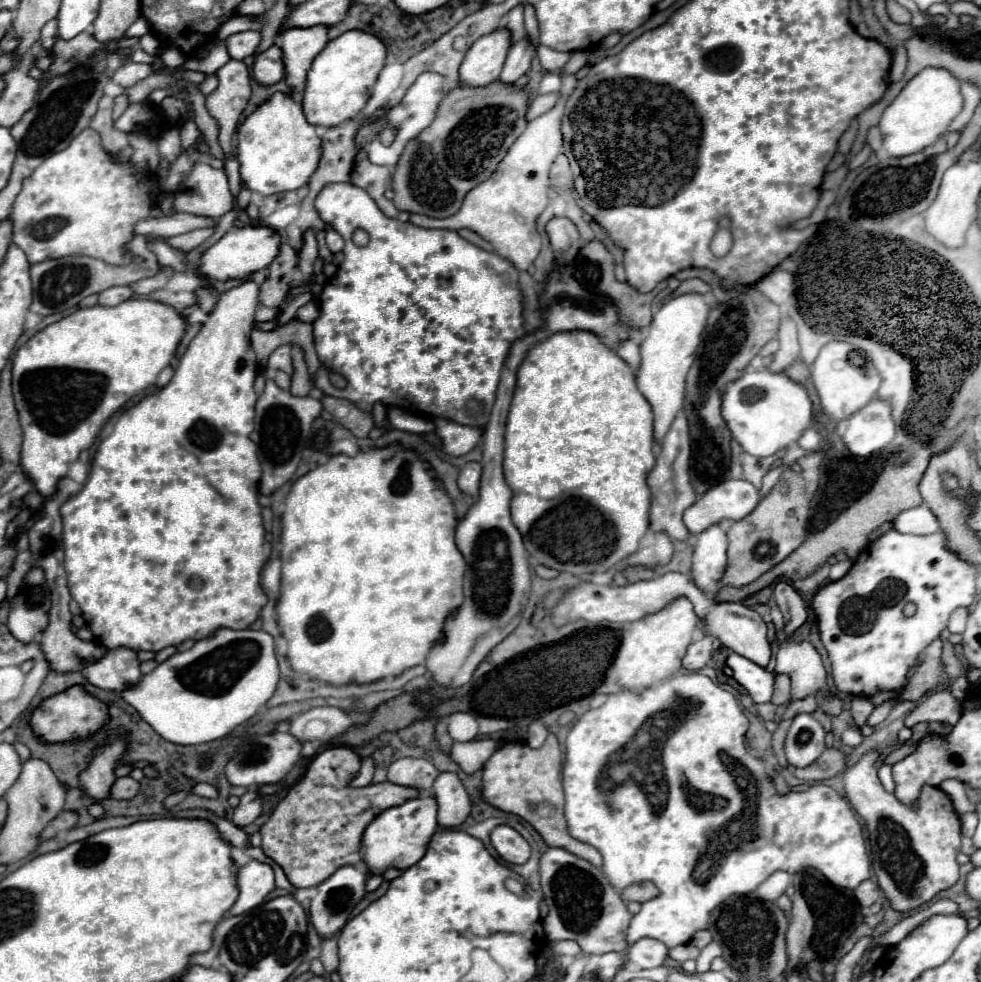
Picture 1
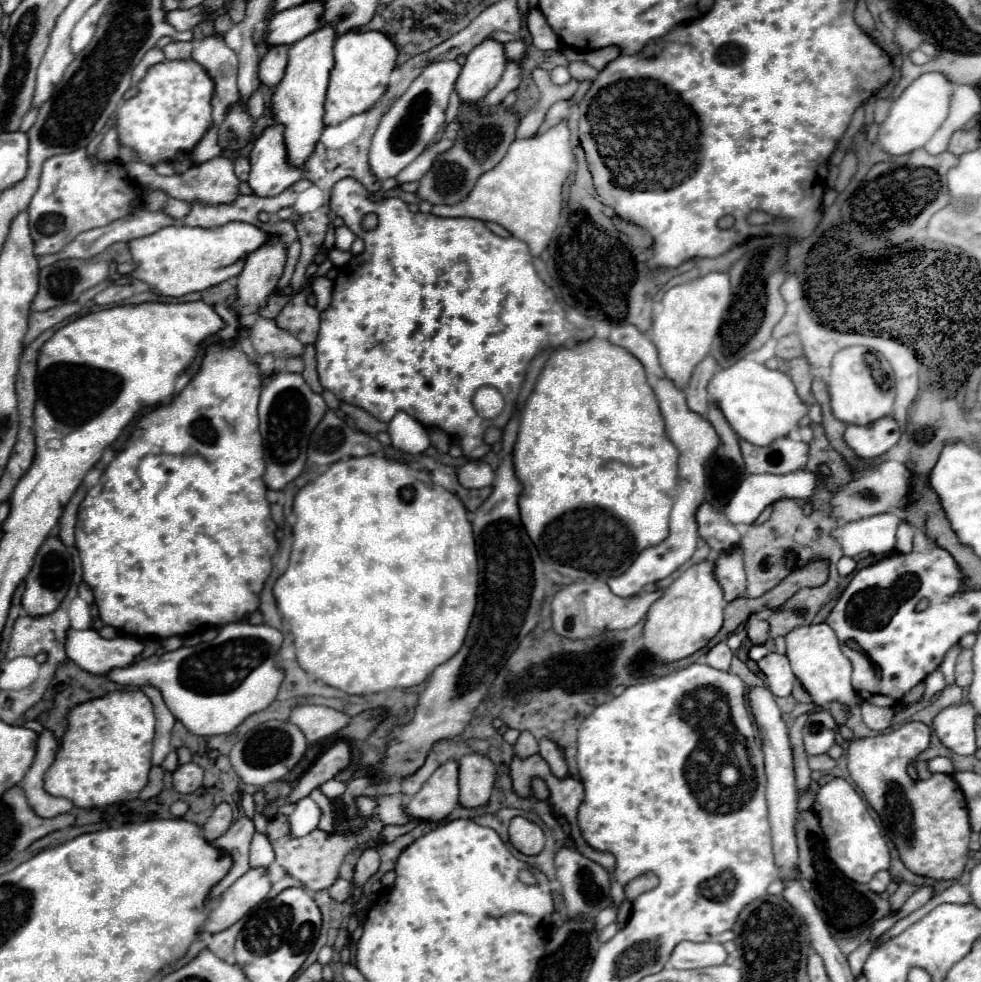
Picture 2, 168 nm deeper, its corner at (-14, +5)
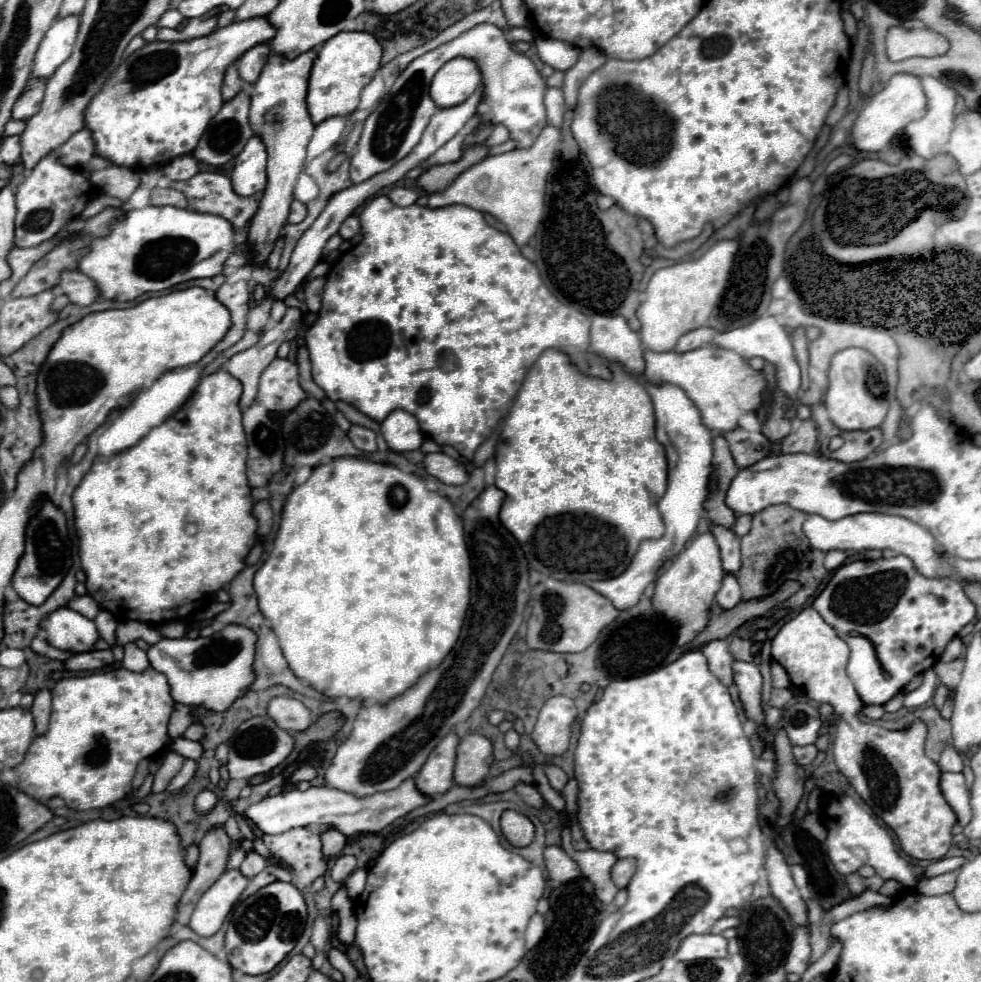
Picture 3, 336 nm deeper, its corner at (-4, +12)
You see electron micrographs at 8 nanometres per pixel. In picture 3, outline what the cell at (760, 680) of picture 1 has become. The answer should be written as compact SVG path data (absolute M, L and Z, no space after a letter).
M772 662L772 686L774 688L790 688L792 686L786 670L778 662Z

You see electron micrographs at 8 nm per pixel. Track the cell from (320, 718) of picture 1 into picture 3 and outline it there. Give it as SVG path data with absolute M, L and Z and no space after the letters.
M278 696L268 702L268 716L288 732L306 730L314 722L314 714L296 698Z

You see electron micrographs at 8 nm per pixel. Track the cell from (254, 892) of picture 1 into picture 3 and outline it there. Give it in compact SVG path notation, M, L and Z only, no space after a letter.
M240 870L224 872L198 900L188 926L206 938L216 934L248 882L250 880L242 876Z

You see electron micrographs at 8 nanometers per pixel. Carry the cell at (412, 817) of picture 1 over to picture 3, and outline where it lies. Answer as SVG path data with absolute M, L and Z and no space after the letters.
M450 732L428 756L426 764L416 776L416 786L426 796L444 794L454 786L454 760L460 738Z

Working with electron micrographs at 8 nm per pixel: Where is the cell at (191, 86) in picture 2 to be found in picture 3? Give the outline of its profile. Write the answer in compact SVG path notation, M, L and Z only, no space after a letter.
M254 18L244 22L234 22L224 28L216 28L208 36L184 40L184 42L148 42L134 54L130 54L116 70L110 80L100 88L98 94L90 100L84 112L84 128L92 132L94 152L110 160L116 166L126 166L134 170L160 168L178 156L192 154L202 132L210 120L218 114L224 100L220 94L224 72L232 62L236 62L246 50L256 44L270 42L274 38L274 28L266 18Z

